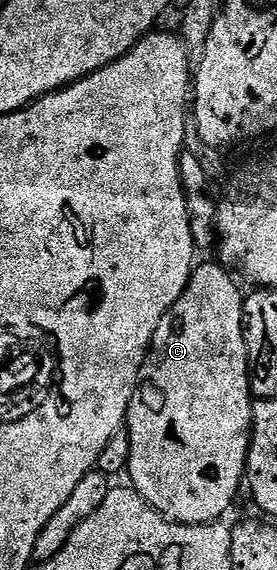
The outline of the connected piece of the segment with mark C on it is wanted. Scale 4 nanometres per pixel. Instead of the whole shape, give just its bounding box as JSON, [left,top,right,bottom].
[126,262,252,525]

